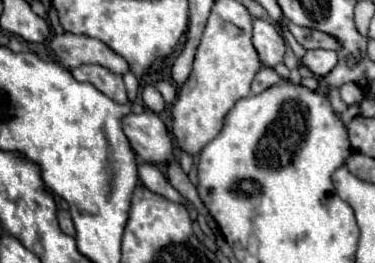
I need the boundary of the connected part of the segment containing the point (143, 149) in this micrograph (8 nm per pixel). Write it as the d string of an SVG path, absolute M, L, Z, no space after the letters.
M145 110L143 114L123 116L123 132L141 160L151 164L173 160L171 136L155 112Z

